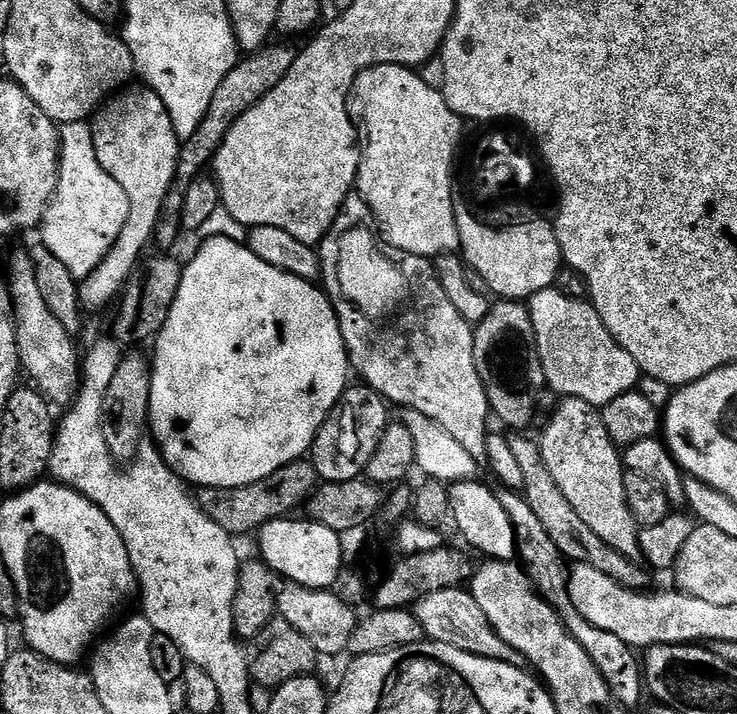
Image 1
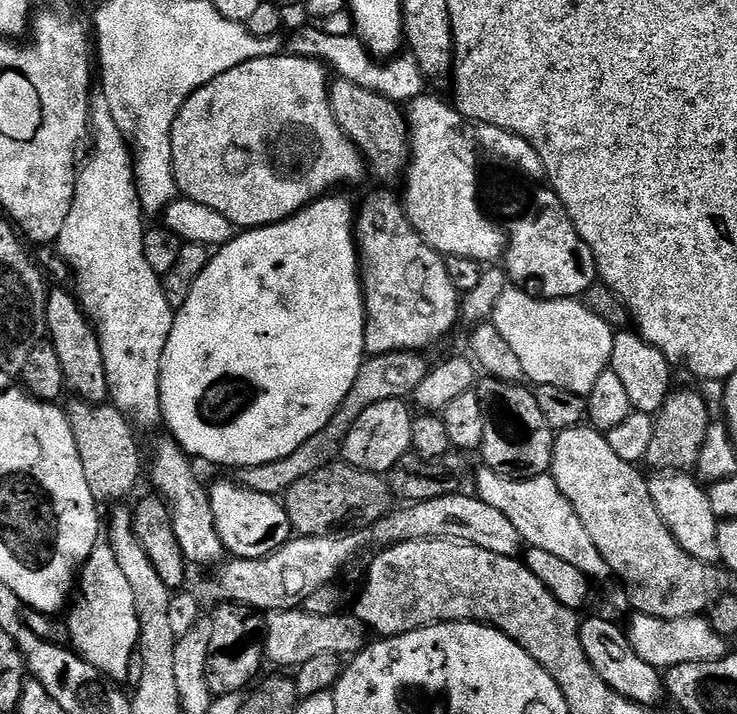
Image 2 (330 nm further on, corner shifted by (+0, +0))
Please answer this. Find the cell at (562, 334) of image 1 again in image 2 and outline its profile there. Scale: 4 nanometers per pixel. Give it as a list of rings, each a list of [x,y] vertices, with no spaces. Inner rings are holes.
[[[510,286],[502,298],[498,298],[490,317],[491,323],[498,326],[502,338],[506,338],[518,362],[522,362],[525,377],[533,385],[562,386],[562,390],[588,397],[594,390],[594,382],[609,371],[614,329],[579,299],[545,300],[527,294],[532,295]]]

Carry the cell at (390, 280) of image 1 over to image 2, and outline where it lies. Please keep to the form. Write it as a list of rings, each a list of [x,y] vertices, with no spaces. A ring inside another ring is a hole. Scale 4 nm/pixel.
[[[370,193],[357,209],[354,235],[364,289],[364,349],[369,355],[425,351],[459,323],[460,294],[447,275],[445,257],[414,230],[397,193]]]

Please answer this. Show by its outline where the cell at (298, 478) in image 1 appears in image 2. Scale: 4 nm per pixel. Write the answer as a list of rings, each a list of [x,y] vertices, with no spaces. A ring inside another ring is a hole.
[[[333,462],[294,482],[294,486],[284,493],[282,503],[292,523],[293,533],[331,536],[341,530],[363,530],[378,522],[393,511],[394,497],[383,475],[358,470],[343,462]]]

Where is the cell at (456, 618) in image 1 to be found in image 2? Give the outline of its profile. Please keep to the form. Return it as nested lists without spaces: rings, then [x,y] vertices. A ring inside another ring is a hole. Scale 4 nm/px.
[[[303,610],[295,612],[270,612],[267,613],[268,625],[264,628],[264,641],[262,647],[267,663],[277,664],[277,669],[292,670],[297,666],[310,662],[310,658],[318,658],[318,654],[334,654],[341,658],[351,657],[365,647],[366,629],[361,620],[357,620],[355,615],[341,614],[338,616],[319,616],[310,614]]]

